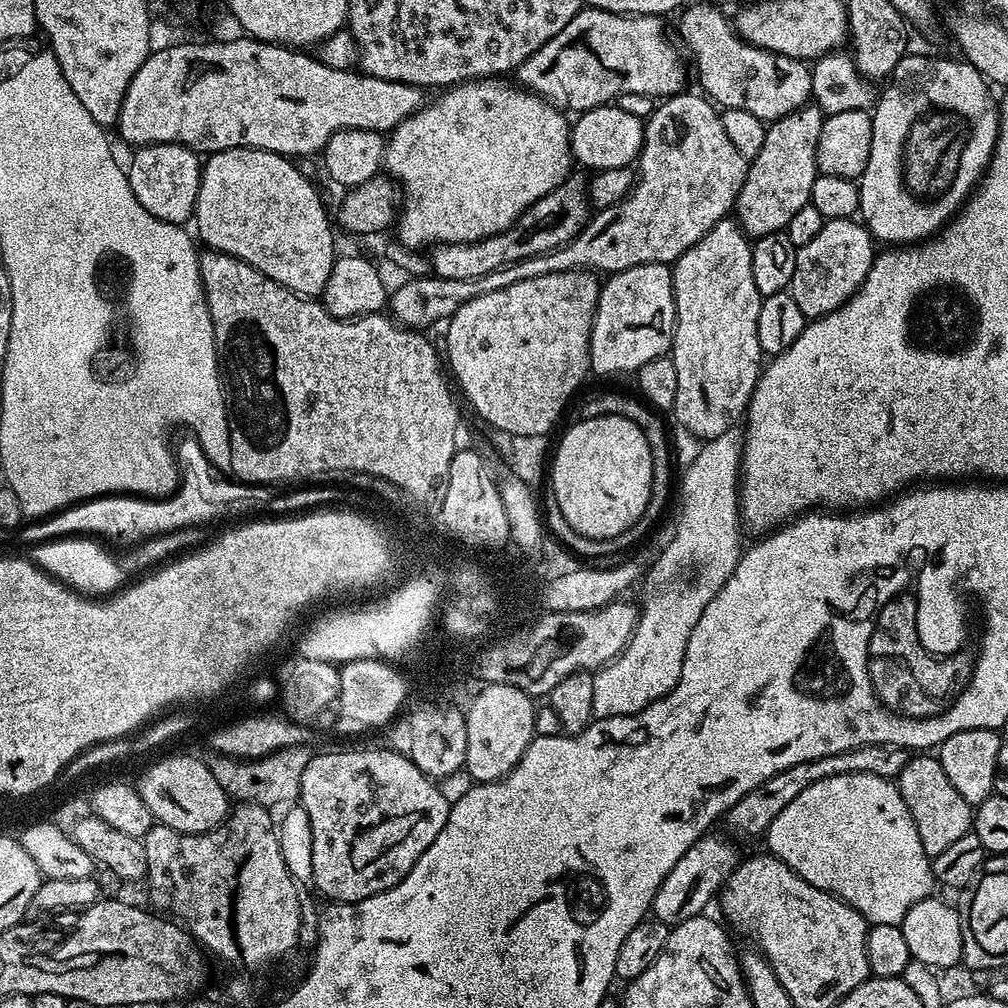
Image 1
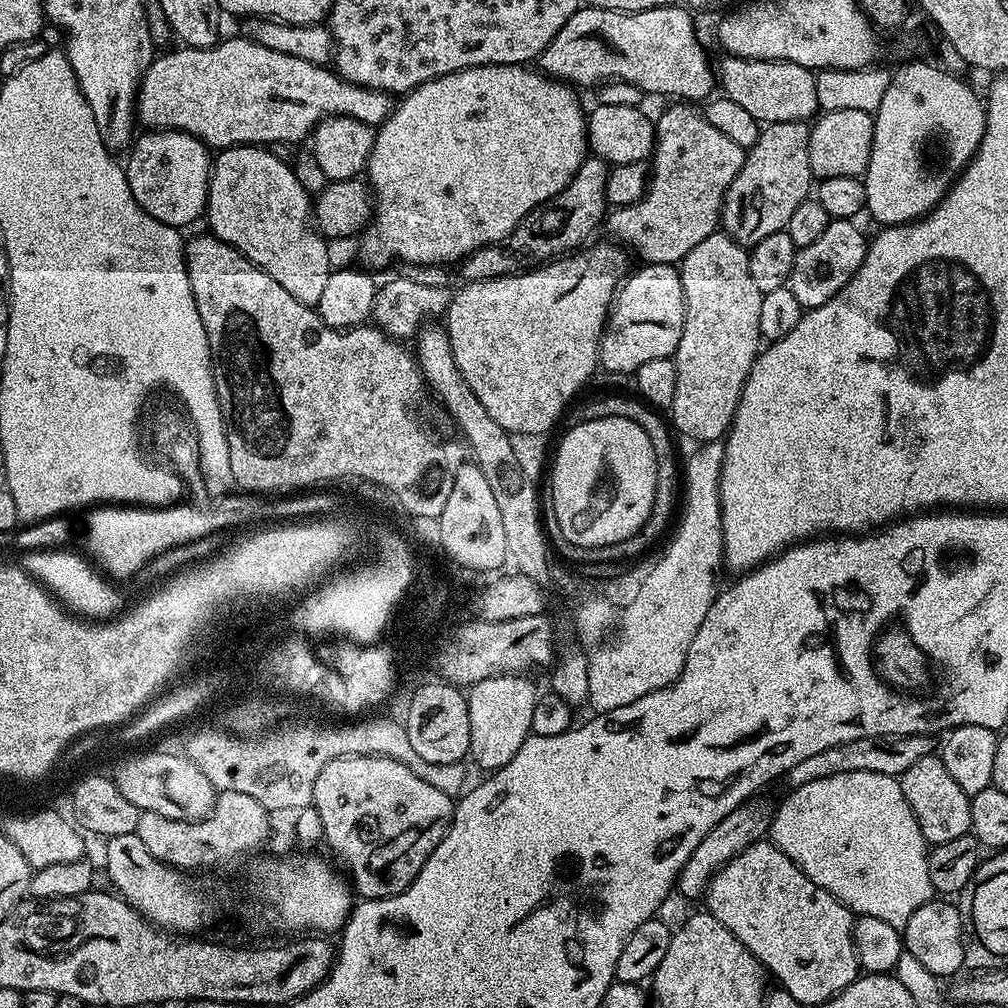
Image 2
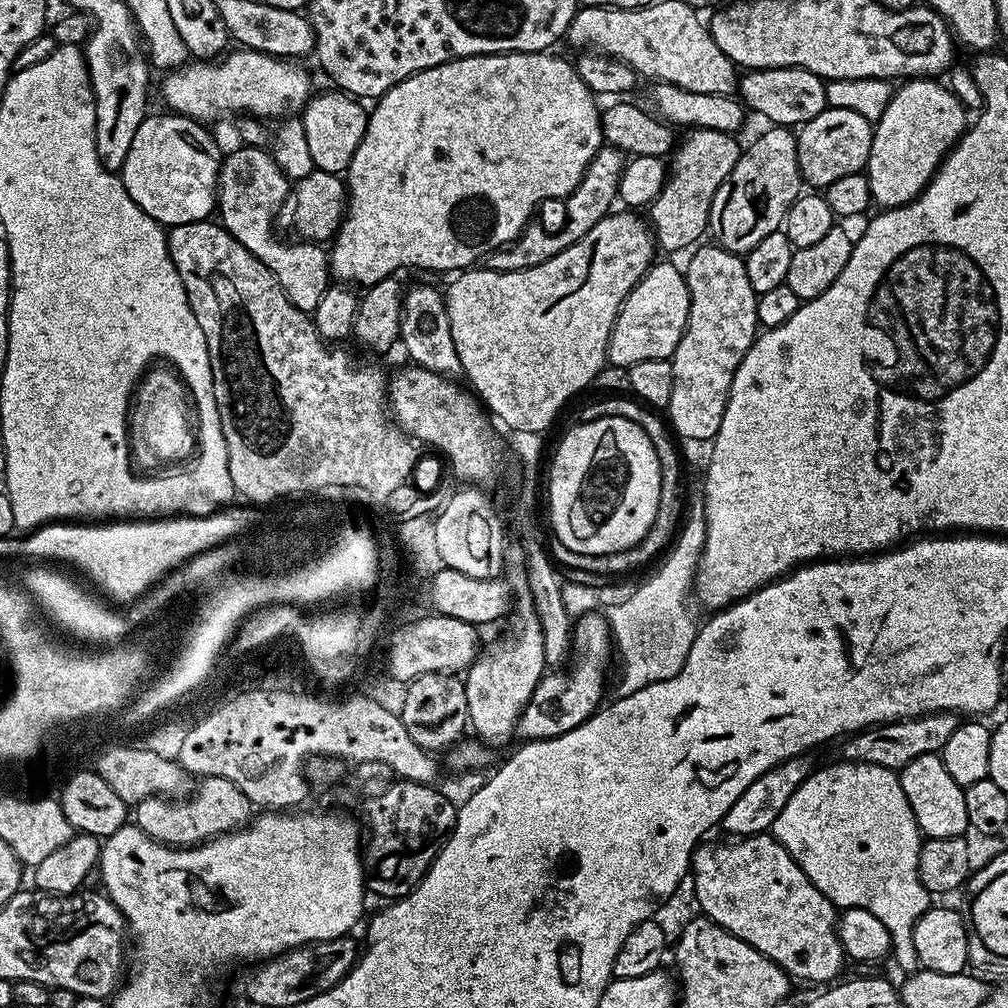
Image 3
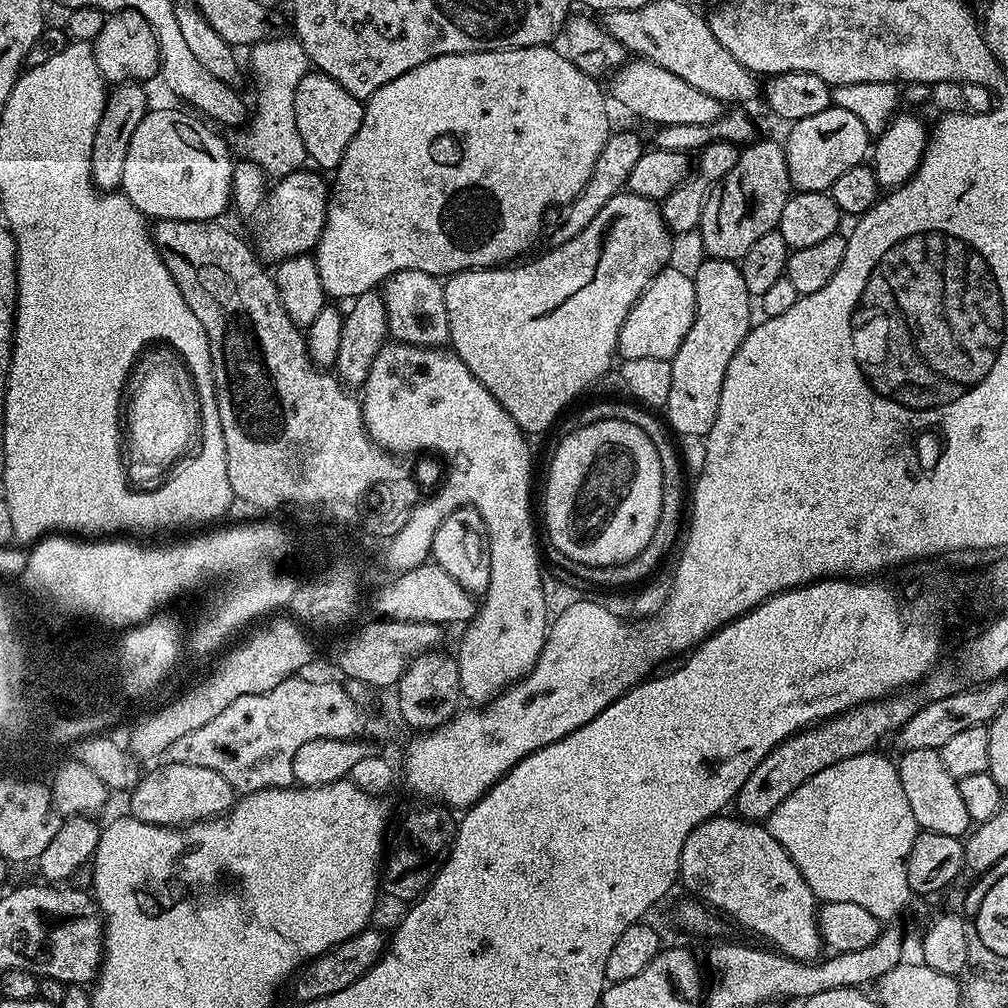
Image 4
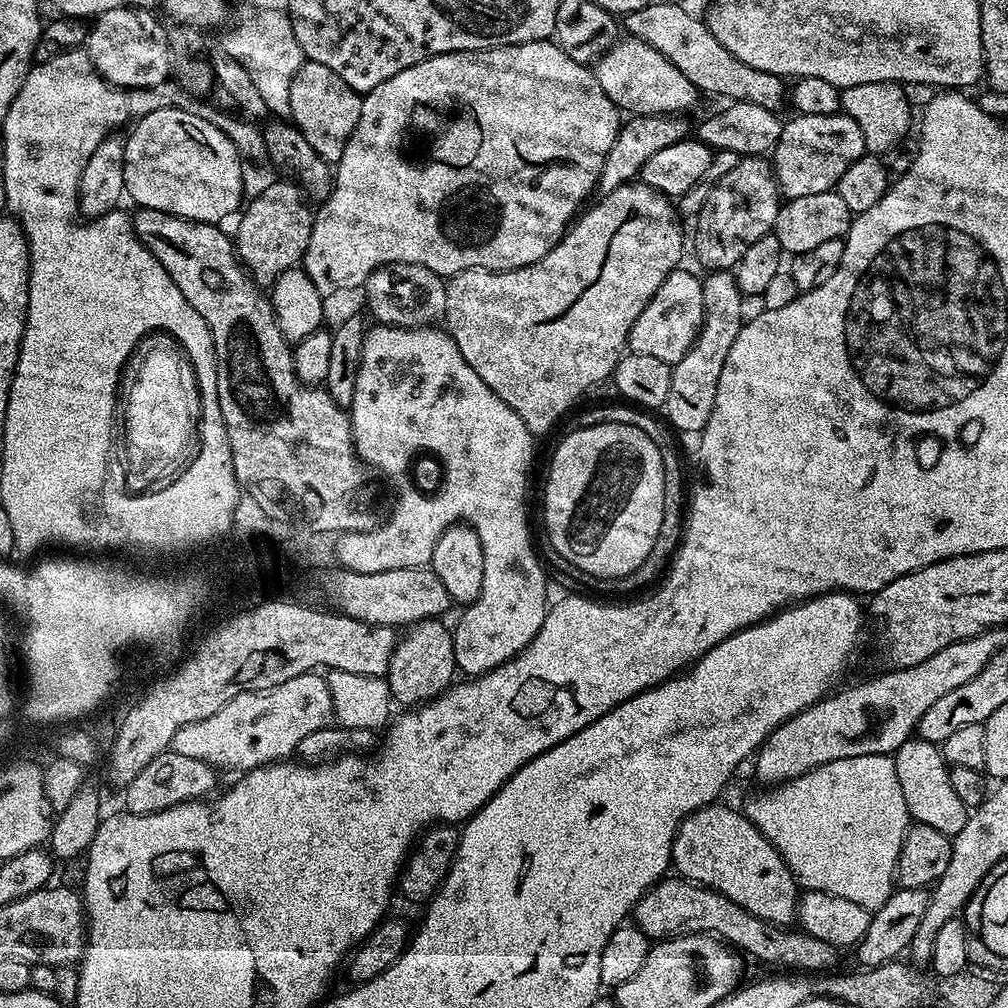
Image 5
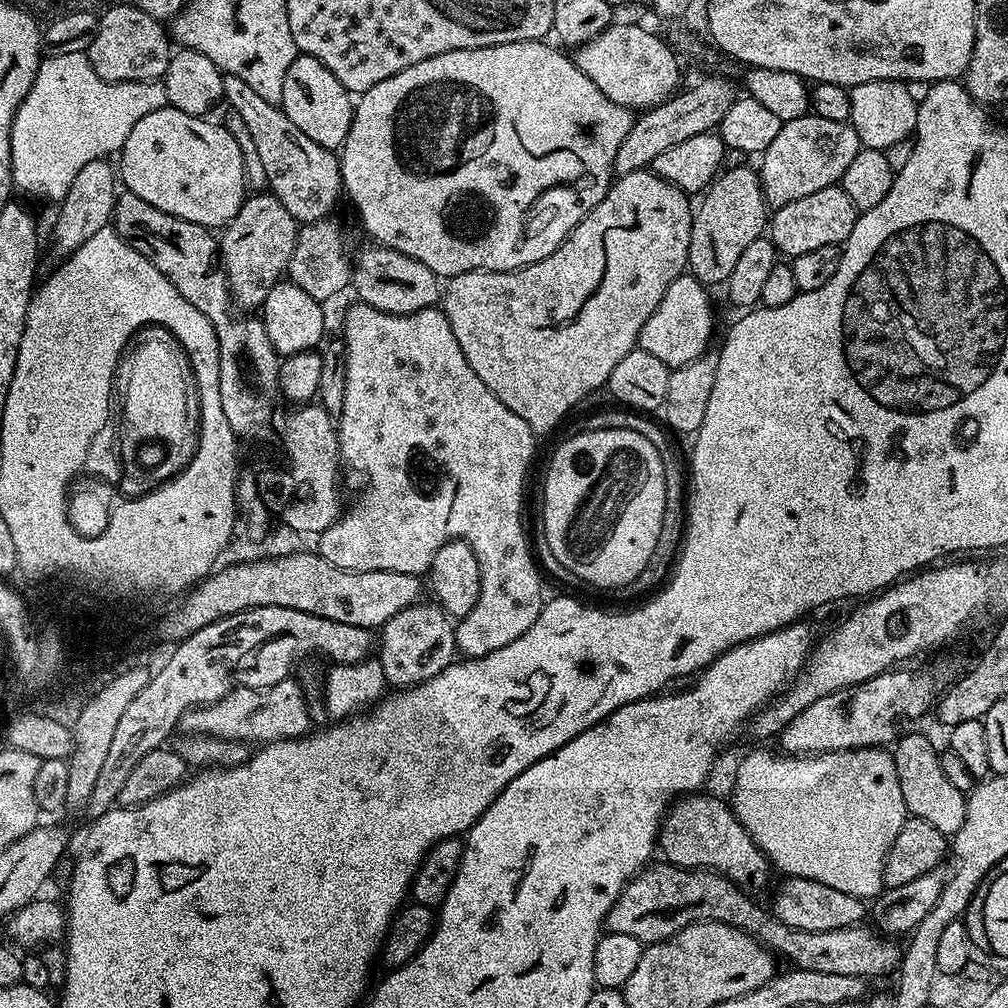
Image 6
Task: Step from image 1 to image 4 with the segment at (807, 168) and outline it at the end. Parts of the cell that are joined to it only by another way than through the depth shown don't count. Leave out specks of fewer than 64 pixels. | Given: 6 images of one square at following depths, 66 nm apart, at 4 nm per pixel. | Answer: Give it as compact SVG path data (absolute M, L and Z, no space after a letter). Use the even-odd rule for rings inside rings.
M761 140L749 143L734 162L732 169L707 193L704 209L700 211L698 237L704 247L703 255L714 260L738 262L762 238L773 231L782 218L782 206L786 206L793 191L786 166L783 143L777 140Z

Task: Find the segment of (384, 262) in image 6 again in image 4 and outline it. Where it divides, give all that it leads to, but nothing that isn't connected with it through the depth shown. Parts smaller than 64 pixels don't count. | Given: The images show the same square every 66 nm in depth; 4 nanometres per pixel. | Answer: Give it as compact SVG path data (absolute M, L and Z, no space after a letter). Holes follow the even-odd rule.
M413 268L398 270L384 279L382 295L388 319L388 335L393 341L412 344L415 348L439 348L449 343L446 298L441 277L431 276L422 270L414 270Z

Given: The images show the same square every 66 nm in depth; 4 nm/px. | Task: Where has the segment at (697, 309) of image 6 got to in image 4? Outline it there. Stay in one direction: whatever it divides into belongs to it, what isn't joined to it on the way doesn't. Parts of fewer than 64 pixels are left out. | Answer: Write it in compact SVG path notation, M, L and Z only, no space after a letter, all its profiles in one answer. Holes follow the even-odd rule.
M669 266L658 273L655 278L646 286L646 290L638 298L638 302L626 314L626 322L622 322L620 337L616 343L619 355L624 360L633 360L634 358L662 358L671 360L674 354L678 354L678 346L690 334L690 326L694 322L696 313L696 295L694 294L694 279L688 276L680 268Z

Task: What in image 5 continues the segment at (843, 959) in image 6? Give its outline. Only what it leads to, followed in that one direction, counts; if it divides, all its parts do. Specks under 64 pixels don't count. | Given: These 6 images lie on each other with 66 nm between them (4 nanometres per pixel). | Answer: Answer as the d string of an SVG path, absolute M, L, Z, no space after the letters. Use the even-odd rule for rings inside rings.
M665 878L658 881L636 903L634 923L636 927L642 929L653 941L659 942L674 936L687 936L694 932L702 932L723 940L725 944L739 950L741 953L747 954L749 957L752 955L754 959L761 960L764 964L777 964L780 967L777 969L780 970L796 968L788 970L795 970L800 974L820 974L825 970L836 968L834 966L836 964L836 954L838 954L837 949L827 944L826 941L812 937L810 933L803 930L791 932L793 930L791 927L766 922L762 918L750 914L750 910L738 906L738 902L730 902L730 898L726 898L722 893L715 892L714 889L703 884L693 884L691 880L685 880L683 878L675 879Z

